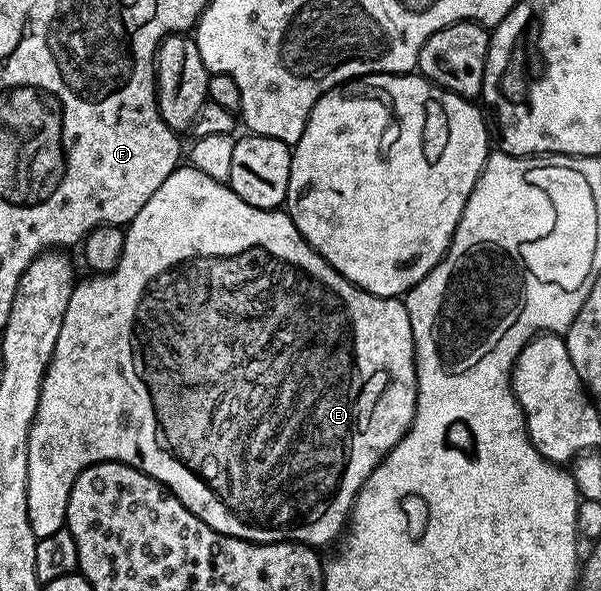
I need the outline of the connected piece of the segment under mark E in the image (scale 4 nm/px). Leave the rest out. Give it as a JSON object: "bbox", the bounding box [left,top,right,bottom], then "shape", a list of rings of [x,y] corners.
{"bbox":[27,164,417,548],"shape":[[[192,164],[178,165],[177,169],[159,184],[155,196],[139,208],[139,216],[135,216],[128,222],[125,230],[125,243],[123,244],[123,256],[119,264],[110,274],[93,274],[74,285],[71,292],[71,300],[67,304],[67,316],[63,328],[59,332],[59,340],[55,344],[55,352],[51,356],[51,364],[45,373],[43,388],[39,396],[39,408],[35,412],[35,420],[31,424],[31,436],[29,437],[29,463],[27,464],[27,508],[31,516],[31,528],[38,538],[51,536],[51,532],[59,532],[65,526],[67,516],[67,500],[71,496],[73,482],[89,466],[100,462],[122,462],[124,466],[134,466],[143,471],[155,481],[161,483],[170,494],[174,494],[181,503],[199,520],[203,520],[215,532],[226,534],[232,538],[242,538],[248,542],[301,542],[305,546],[322,548],[328,542],[336,543],[342,537],[346,529],[349,514],[353,511],[353,501],[357,499],[357,493],[363,488],[367,476],[380,466],[385,457],[399,444],[399,440],[409,430],[413,423],[413,417],[417,411],[417,361],[413,351],[413,333],[407,316],[407,308],[404,301],[397,298],[380,298],[369,294],[357,286],[351,285],[323,256],[319,256],[316,250],[310,246],[307,239],[301,235],[299,228],[295,228],[293,221],[289,219],[284,209],[260,210],[251,204],[247,204],[236,192],[224,182],[217,182],[211,176],[199,172]]]}

